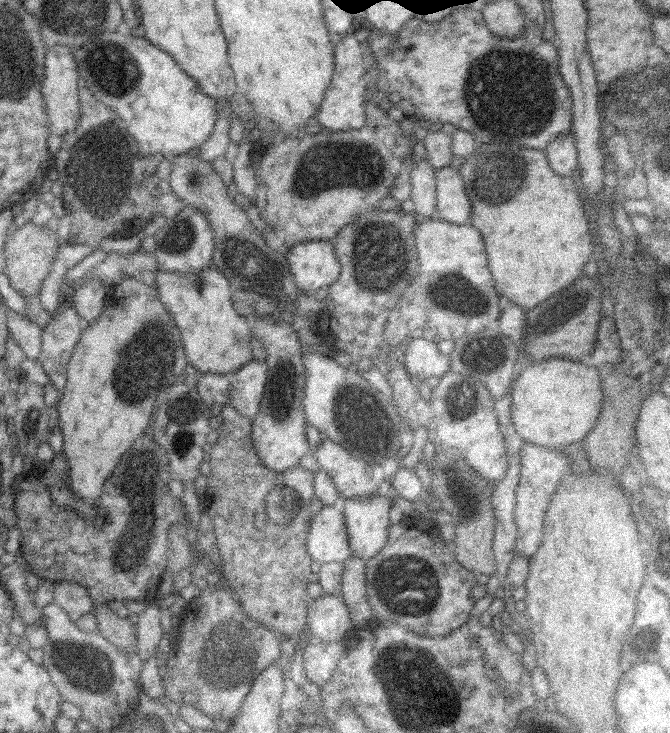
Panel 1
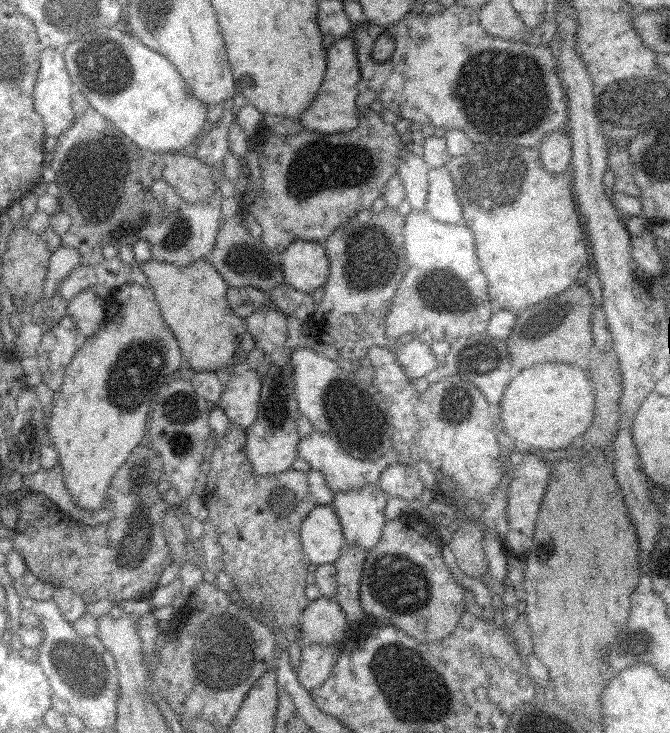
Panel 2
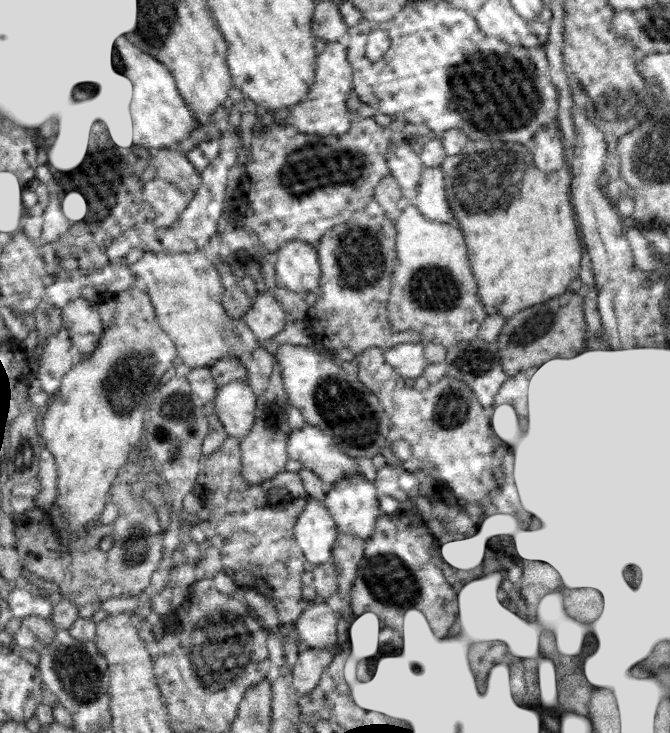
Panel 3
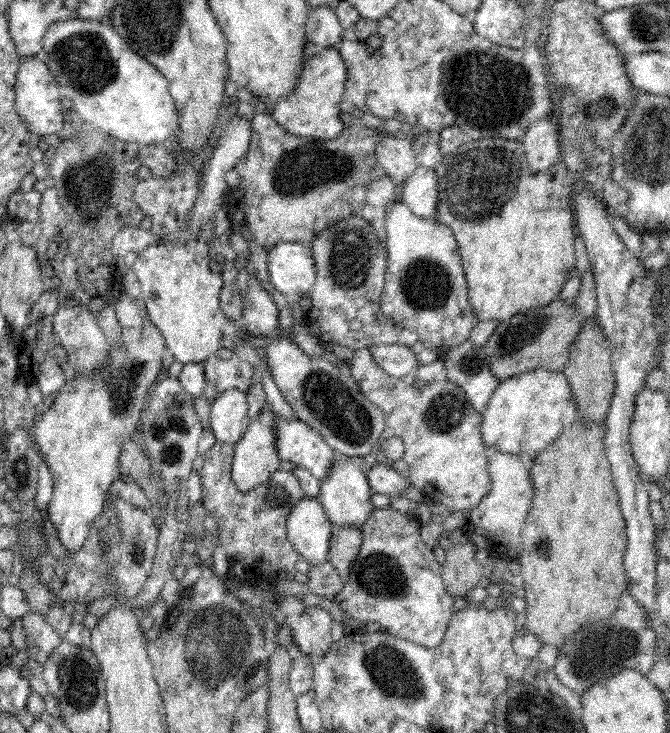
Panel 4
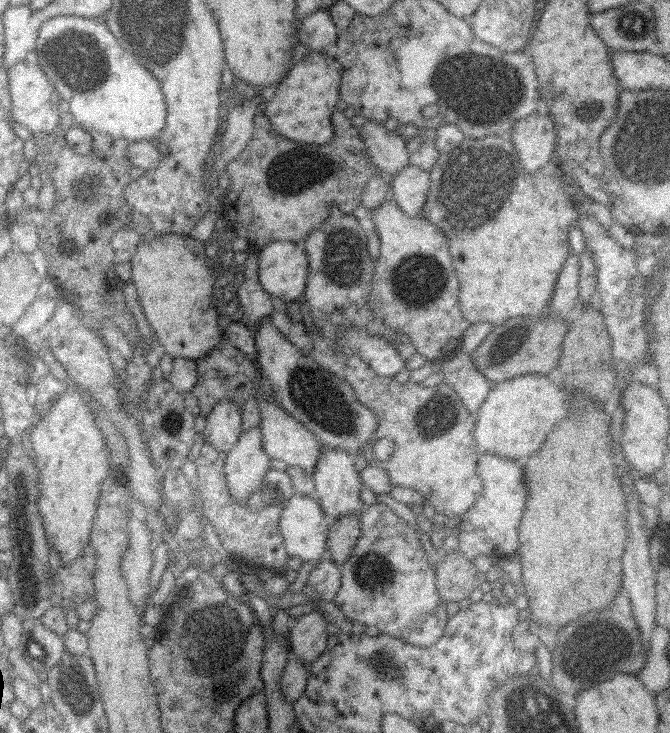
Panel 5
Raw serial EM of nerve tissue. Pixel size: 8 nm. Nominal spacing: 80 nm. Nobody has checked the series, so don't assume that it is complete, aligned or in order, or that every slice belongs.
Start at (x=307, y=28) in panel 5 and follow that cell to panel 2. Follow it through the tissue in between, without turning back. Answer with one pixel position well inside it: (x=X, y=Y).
(x=332, y=20)

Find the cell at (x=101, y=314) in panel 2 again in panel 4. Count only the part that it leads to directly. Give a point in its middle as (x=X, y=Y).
(x=77, y=330)

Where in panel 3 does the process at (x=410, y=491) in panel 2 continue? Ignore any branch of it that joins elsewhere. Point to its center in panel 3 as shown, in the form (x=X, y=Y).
(x=391, y=482)

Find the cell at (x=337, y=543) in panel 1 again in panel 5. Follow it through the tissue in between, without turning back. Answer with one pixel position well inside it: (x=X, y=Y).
(x=304, y=526)

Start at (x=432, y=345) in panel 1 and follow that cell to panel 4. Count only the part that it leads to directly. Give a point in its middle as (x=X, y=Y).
(x=397, y=361)

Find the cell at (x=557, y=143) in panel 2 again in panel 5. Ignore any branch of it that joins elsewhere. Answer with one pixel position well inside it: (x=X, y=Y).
(x=534, y=138)

